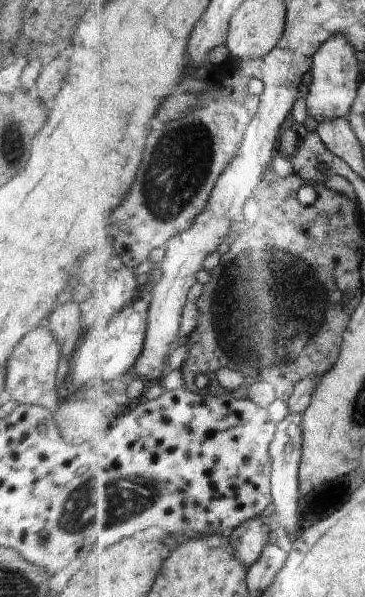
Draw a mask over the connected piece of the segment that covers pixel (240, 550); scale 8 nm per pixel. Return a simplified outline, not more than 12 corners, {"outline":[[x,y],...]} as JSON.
{"outline":[[262,517],[231,535],[236,557],[248,569],[260,561],[270,541]]}

